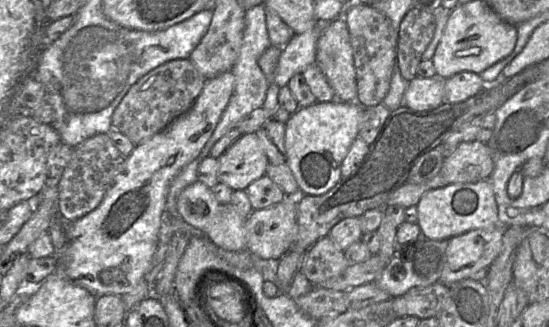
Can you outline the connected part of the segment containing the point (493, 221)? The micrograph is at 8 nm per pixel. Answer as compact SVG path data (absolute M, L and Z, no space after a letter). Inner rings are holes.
M489 179L476 183L453 183L429 190L416 205L421 235L431 240L449 240L471 230L500 226L494 191Z

